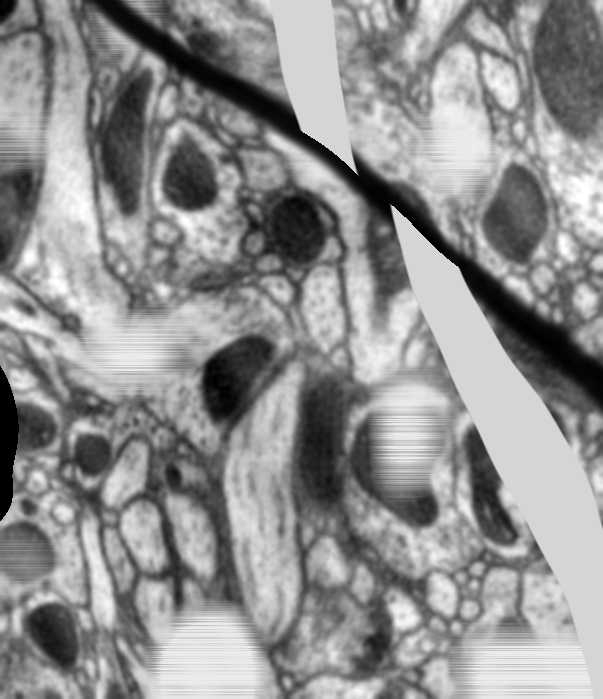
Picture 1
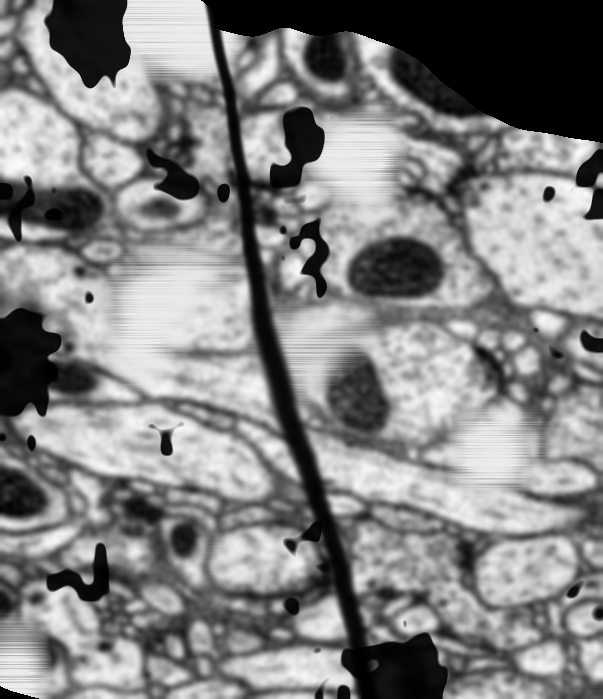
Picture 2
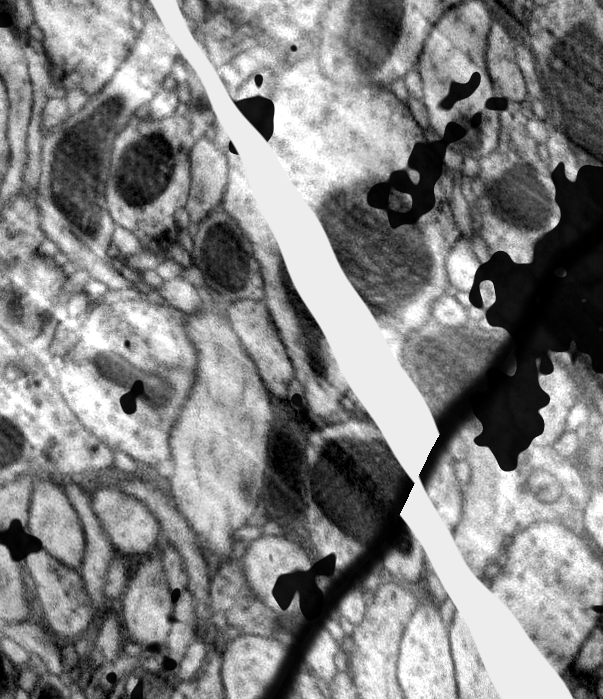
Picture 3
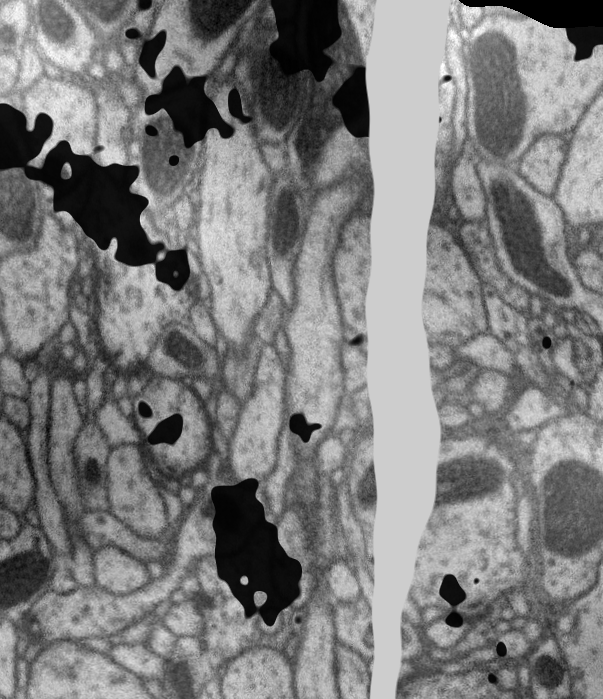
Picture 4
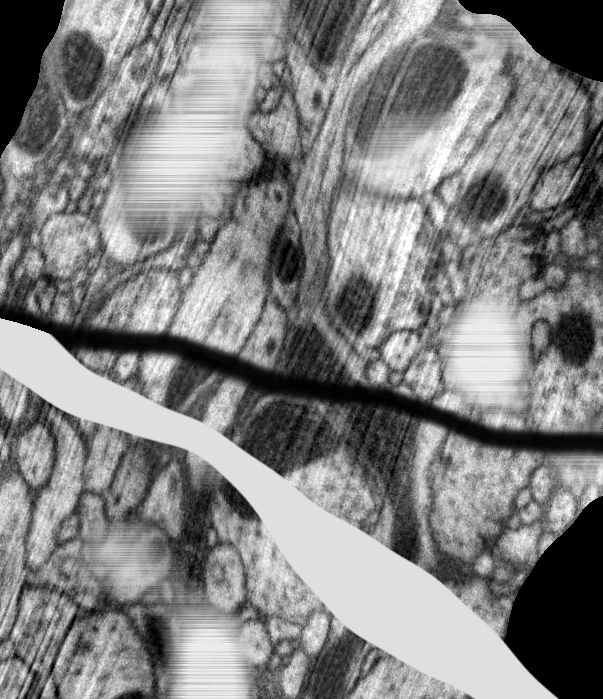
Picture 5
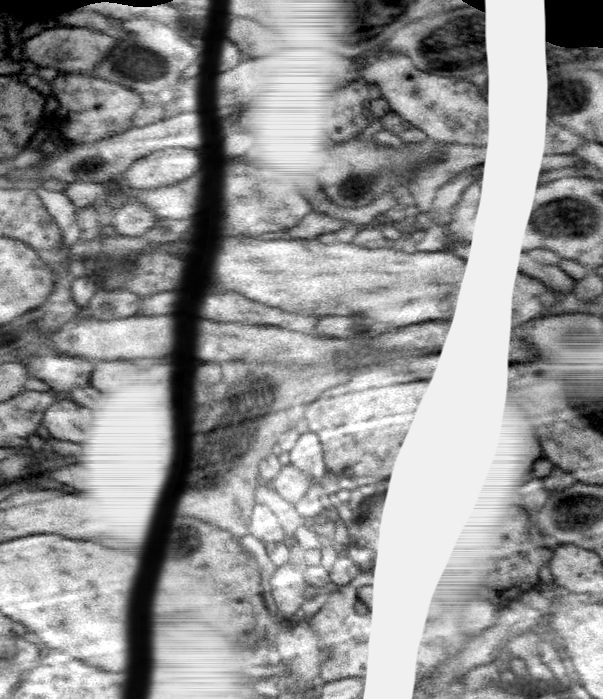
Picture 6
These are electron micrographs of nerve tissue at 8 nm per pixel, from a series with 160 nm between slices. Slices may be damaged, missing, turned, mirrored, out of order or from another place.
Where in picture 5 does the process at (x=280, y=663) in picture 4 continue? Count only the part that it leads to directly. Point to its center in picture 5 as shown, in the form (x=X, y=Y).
(x=101, y=675)

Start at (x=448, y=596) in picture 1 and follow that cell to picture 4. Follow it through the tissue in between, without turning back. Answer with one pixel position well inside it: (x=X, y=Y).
(x=344, y=586)

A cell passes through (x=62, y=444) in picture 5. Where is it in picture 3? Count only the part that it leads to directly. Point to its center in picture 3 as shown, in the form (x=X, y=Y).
(x=148, y=612)

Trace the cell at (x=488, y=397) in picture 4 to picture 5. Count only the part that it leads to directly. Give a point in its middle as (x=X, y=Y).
(x=423, y=375)

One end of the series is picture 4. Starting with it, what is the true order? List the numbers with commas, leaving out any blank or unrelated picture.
4, 2, 6, 5, 3, 1

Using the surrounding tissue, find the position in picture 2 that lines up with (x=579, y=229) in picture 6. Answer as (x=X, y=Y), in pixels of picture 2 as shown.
(x=6, y=480)

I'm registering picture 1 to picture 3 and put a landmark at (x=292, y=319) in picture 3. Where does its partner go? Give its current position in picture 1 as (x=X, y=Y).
(x=363, y=278)

